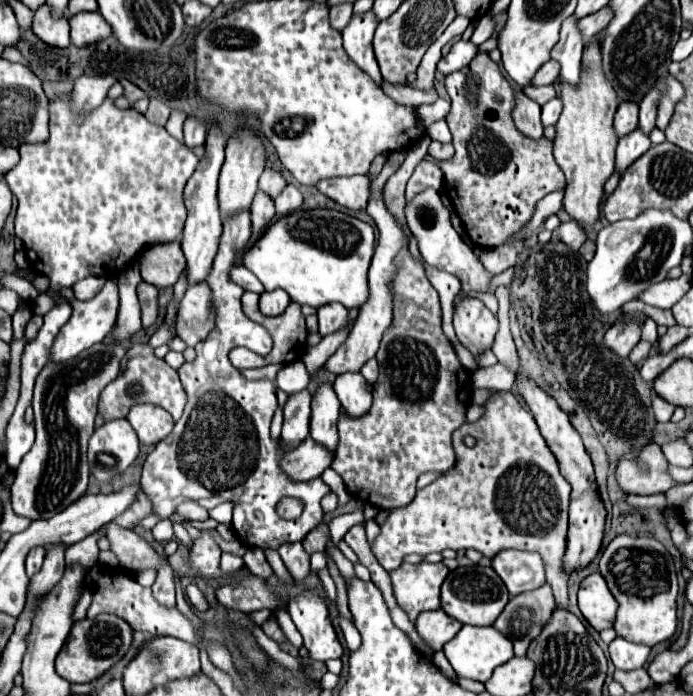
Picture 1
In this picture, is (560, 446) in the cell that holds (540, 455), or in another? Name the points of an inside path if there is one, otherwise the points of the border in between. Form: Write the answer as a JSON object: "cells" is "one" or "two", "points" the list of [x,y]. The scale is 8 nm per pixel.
{"cells":"two","points":[[518,396],[523,404],[525,404],[525,408],[528,408],[533,413],[535,422],[547,446],[557,459],[561,474],[571,485],[568,530]]}

